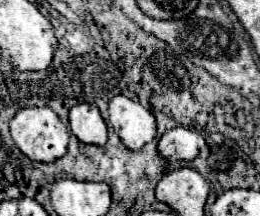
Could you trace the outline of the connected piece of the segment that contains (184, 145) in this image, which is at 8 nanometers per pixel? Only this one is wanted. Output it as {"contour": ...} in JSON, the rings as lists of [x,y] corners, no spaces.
{"contour":[[[186,127],[166,131],[158,141],[158,153],[170,161],[192,161],[198,157],[202,137]]]}

